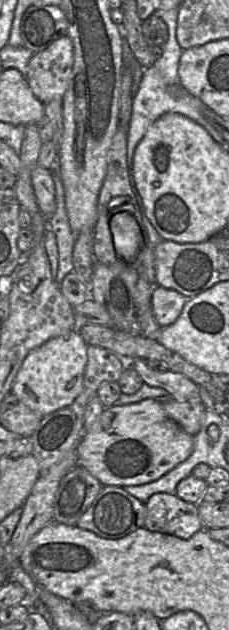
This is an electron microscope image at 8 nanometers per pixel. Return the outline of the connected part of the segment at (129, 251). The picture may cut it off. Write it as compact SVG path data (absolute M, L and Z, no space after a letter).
M118 212L110 219L113 244L118 256L133 263L142 246L142 232L135 217L129 212Z

